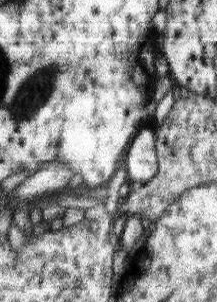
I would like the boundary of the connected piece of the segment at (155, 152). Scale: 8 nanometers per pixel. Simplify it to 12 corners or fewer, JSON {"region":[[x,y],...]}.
{"region":[[155,127],[142,128],[127,163],[130,181],[160,175]]}

